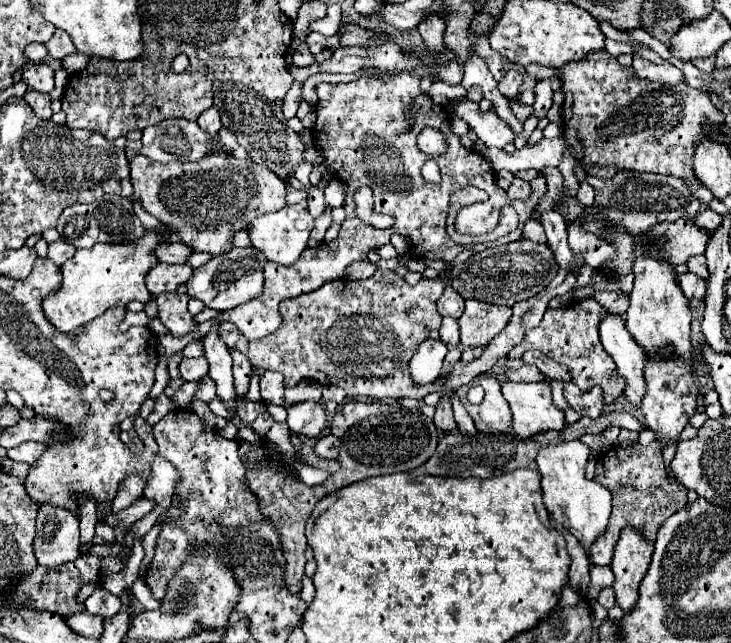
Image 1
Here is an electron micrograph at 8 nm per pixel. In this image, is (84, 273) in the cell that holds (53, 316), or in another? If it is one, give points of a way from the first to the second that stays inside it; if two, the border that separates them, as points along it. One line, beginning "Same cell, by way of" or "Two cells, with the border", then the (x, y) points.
Same cell, by way of (55, 313)

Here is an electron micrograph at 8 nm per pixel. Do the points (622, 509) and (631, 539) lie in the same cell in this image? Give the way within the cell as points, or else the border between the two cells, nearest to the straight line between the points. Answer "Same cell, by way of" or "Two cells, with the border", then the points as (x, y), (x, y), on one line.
Two cells, with the border (610, 566), (613, 550), (617, 545), (617, 540), (620, 538), (621, 530), (628, 525), (640, 530), (647, 540), (654, 543)

